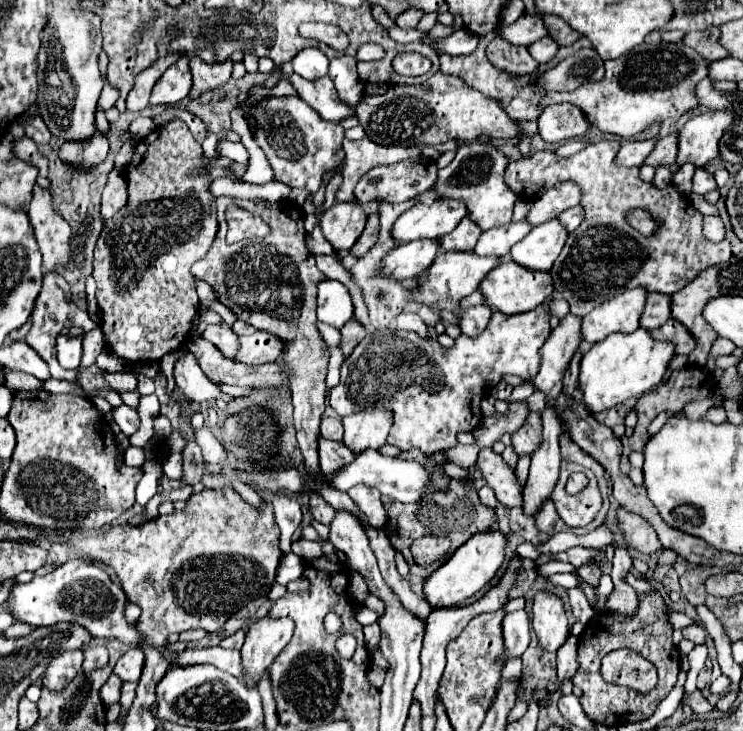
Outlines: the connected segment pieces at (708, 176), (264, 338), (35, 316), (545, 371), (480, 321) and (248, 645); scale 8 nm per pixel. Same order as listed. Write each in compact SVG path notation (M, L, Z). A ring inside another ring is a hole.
M697 168L693 174L693 192L695 194L707 194L709 190L715 190L715 178L711 172L707 172L705 168Z
M255 332L251 336L239 336L239 352L235 362L241 364L267 364L281 356L281 344L269 336L269 332Z
M55 270L55 272L45 272L43 274L43 286L41 286L41 292L35 300L35 308L31 312L31 330L27 332L25 336L25 342L31 344L31 348L49 364L51 368L51 376L53 378L59 378L59 380L75 380L77 378L77 372L75 370L65 370L59 366L56 358L56 338L60 334L61 330L69 325L69 321L73 321L73 326L81 327L85 332L89 332L96 328L98 324L89 318L87 311L79 310L75 306L75 302L71 300L71 290L69 290L69 284L65 282L65 278Z
M573 314L565 316L539 352L541 366L533 378L535 388L547 392L549 398L555 398L561 392L561 376L565 374L565 368L569 366L569 360L581 342L581 318Z
M481 304L479 308L467 310L465 316L461 318L461 324L459 324L459 326L461 326L461 330L463 330L465 336L475 338L475 336L479 336L479 334L487 328L489 318L491 318L491 310Z
M269 616L257 620L241 648L241 664L243 664L243 686L255 688L271 666L275 656L287 646L293 636L291 620L269 620Z

